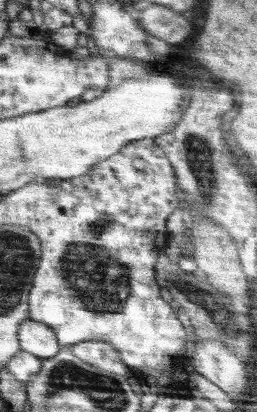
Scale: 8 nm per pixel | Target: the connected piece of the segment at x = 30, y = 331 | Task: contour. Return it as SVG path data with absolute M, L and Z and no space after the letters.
M30 318L19 327L18 336L22 350L41 359L53 358L61 347L51 327Z

